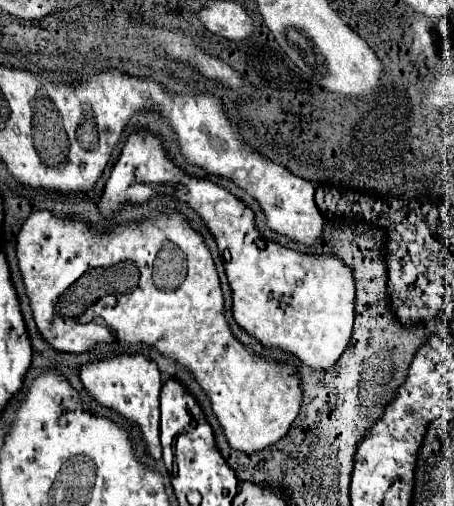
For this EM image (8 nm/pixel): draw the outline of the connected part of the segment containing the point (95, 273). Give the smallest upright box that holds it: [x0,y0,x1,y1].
[17,209,303,453]

